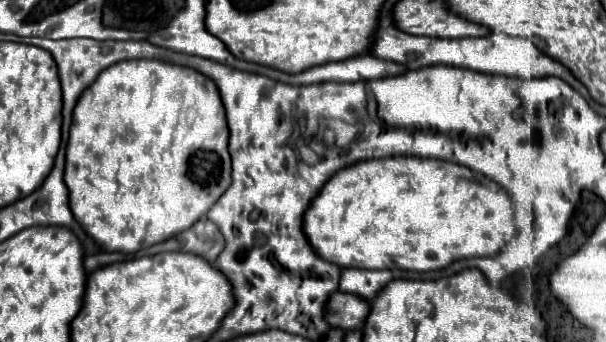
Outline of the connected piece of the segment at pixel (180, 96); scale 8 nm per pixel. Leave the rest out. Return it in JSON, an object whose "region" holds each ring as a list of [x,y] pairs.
{"region":[[[124,60],[118,62],[106,72],[100,72],[98,80],[82,92],[76,108],[74,108],[74,120],[70,126],[68,146],[66,146],[66,170],[64,170],[64,182],[70,192],[70,210],[76,218],[76,222],[84,228],[84,232],[106,252],[138,252],[142,248],[150,248],[152,244],[158,244],[162,240],[168,240],[170,236],[184,232],[196,220],[200,220],[210,206],[222,196],[222,192],[230,186],[230,154],[228,154],[228,126],[224,116],[224,106],[218,94],[218,88],[212,84],[210,78],[196,72],[194,68],[158,62],[158,60]]]}

